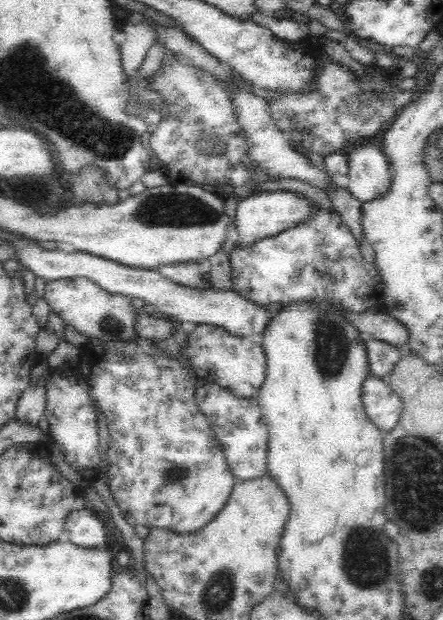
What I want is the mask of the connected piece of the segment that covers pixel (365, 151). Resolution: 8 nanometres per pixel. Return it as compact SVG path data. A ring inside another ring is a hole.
M369 141L348 145L343 151L348 161L347 189L362 204L386 196L391 183L389 160L381 147Z

